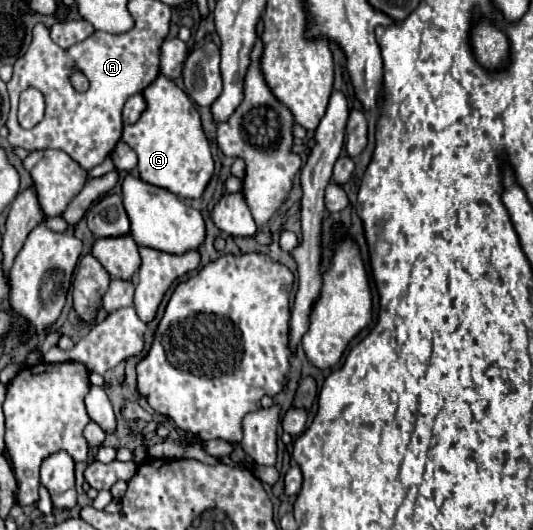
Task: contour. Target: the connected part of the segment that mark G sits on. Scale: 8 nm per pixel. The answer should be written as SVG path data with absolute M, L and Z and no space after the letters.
M158 75L154 83L146 87L144 99L148 107L142 117L132 125L124 125L122 131L122 141L138 155L140 179L182 199L202 197L214 175L214 159L194 103L164 75Z

